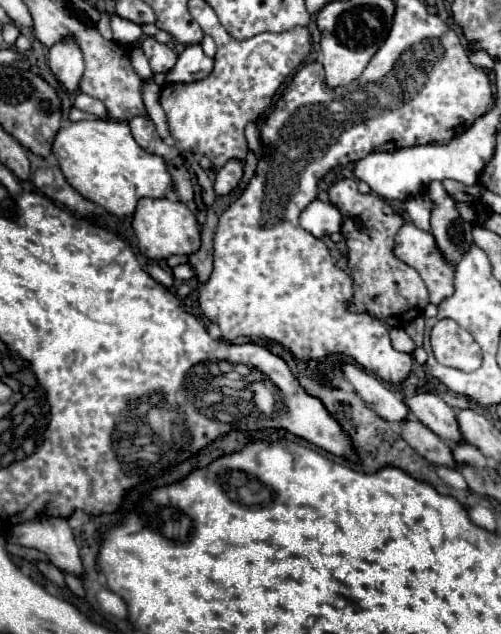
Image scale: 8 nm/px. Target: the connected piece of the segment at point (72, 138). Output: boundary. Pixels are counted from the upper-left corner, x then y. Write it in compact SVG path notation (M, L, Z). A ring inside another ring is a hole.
M83 120L63 126L55 136L53 154L67 182L113 216L131 216L141 198L163 198L167 190L173 190L165 158L143 150L133 140L127 122Z

